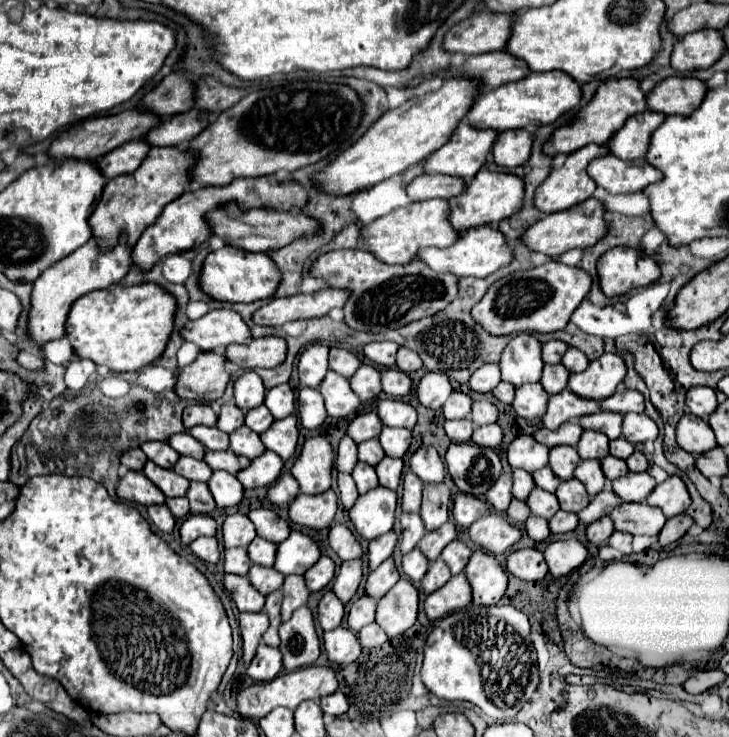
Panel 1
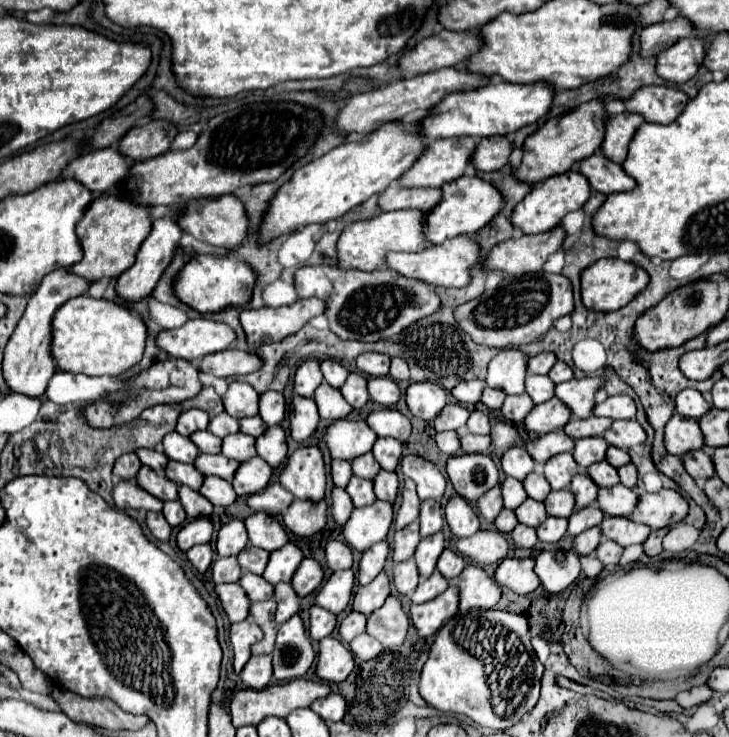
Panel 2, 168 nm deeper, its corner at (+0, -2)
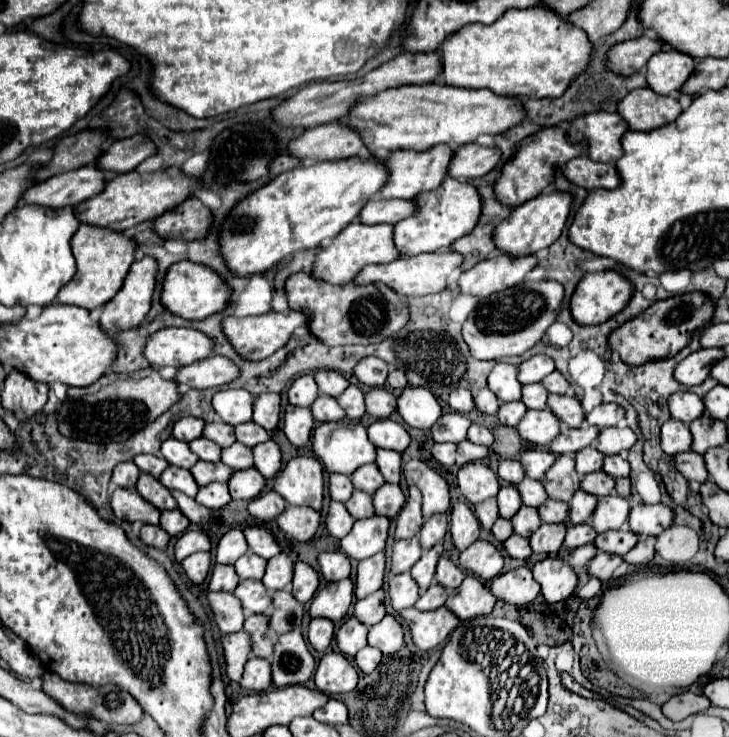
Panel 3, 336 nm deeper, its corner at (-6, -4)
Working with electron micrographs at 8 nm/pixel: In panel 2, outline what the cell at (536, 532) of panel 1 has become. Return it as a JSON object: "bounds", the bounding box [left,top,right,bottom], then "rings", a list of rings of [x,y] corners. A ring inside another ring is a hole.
{"bounds":[511,523,539,549],"rings":[[[521,523],[513,529],[511,537],[513,537],[515,545],[519,545],[519,547],[527,547],[527,549],[533,549],[533,547],[539,543],[539,539],[537,539],[537,531],[535,531],[533,527],[529,527],[529,525],[521,525]]]}

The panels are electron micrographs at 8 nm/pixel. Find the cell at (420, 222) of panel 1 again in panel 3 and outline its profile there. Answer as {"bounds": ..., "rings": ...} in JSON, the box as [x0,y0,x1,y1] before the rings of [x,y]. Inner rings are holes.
{"bounds":[311,223,399,285],"rings":[[[349,223],[327,247],[323,247],[317,253],[311,277],[333,283],[333,285],[347,285],[353,281],[353,277],[365,267],[365,265],[379,265],[379,263],[391,263],[399,257],[399,251],[395,243],[391,241],[393,225],[361,225],[361,223]]]}

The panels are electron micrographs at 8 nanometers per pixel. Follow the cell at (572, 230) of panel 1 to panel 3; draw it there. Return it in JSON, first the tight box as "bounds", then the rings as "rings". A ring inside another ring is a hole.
{"bounds":[459,255,535,299],"rings":[[[497,255],[477,263],[473,269],[463,271],[459,277],[459,293],[473,295],[477,299],[489,297],[491,293],[505,291],[523,281],[523,277],[535,267],[535,255],[523,259],[511,259]]]}

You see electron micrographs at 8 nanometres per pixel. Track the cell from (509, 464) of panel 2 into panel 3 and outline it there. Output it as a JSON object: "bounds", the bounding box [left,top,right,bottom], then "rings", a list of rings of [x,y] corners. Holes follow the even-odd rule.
{"bounds":[497,461,525,485],"rings":[[[501,461],[497,475],[499,475],[499,479],[503,479],[503,481],[507,481],[511,485],[519,483],[519,479],[525,477],[523,475],[523,467],[517,461]]]}

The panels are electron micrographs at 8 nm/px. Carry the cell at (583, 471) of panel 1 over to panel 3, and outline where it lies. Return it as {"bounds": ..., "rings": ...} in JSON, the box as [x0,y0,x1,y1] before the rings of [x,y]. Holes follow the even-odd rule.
{"bounds":[569,491,597,525],"rings":[[[577,491],[569,503],[569,525],[587,523],[591,513],[595,511],[597,499],[593,495],[587,495],[583,491]]]}

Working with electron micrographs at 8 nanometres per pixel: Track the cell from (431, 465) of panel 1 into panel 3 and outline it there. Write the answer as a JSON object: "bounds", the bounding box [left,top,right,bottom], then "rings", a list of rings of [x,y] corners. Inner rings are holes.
{"bounds":[403,461,449,519],"rings":[[[407,461],[403,465],[403,475],[409,485],[415,485],[423,493],[423,519],[435,513],[447,513],[449,509],[449,485],[433,471],[425,461]]]}

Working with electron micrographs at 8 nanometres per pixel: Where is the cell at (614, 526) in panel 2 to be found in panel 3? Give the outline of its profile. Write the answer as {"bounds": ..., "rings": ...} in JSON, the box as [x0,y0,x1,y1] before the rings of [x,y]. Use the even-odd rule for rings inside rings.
{"bounds":[595,531,639,557],"rings":[[[605,531],[603,535],[597,535],[595,537],[595,547],[599,551],[605,551],[605,553],[613,553],[613,555],[619,555],[623,557],[631,545],[635,545],[639,541],[637,535],[631,535],[631,531]]]}

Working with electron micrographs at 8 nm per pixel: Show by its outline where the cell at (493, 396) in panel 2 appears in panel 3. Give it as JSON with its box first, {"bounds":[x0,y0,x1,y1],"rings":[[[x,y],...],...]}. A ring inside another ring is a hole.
{"bounds":[475,389,499,415],"rings":[[[481,389],[481,391],[475,395],[475,407],[477,407],[477,411],[481,411],[481,413],[497,415],[499,401],[495,399],[495,395],[493,395],[489,389]]]}

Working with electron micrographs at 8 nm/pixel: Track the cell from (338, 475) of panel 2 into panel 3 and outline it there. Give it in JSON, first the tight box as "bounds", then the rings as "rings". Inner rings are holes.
{"bounds":[329,475,353,503],"rings":[[[329,475],[329,495],[333,501],[345,503],[353,493],[351,479],[345,475]]]}

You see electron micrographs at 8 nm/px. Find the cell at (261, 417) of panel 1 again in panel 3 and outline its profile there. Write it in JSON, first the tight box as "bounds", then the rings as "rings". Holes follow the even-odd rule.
{"bounds":[235,421,271,447],"rings":[[[251,421],[237,425],[237,427],[235,427],[235,437],[237,437],[239,443],[243,443],[243,445],[247,445],[247,447],[255,447],[255,445],[265,443],[265,441],[271,439],[269,433],[263,431],[263,427],[259,427],[259,425],[251,423]]]}

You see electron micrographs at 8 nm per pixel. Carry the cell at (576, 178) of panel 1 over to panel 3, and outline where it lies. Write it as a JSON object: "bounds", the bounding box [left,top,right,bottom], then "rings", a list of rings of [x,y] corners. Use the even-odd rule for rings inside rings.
{"bounds":[493,193,573,257],"rings":[[[541,193],[539,197],[515,207],[509,217],[505,221],[501,221],[495,229],[493,229],[493,243],[495,247],[511,257],[525,257],[525,255],[533,255],[539,249],[549,247],[551,243],[555,243],[555,239],[559,239],[567,215],[569,215],[569,207],[571,207],[573,197],[569,193]]]}

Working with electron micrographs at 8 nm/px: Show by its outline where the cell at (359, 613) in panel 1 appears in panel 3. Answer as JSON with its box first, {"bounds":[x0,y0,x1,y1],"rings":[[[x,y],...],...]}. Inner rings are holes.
{"bounds":[335,617,367,659],"rings":[[[349,617],[341,629],[335,635],[335,643],[339,647],[339,651],[353,659],[357,655],[359,649],[363,649],[367,645],[367,627],[363,623],[359,623],[355,617]]]}

